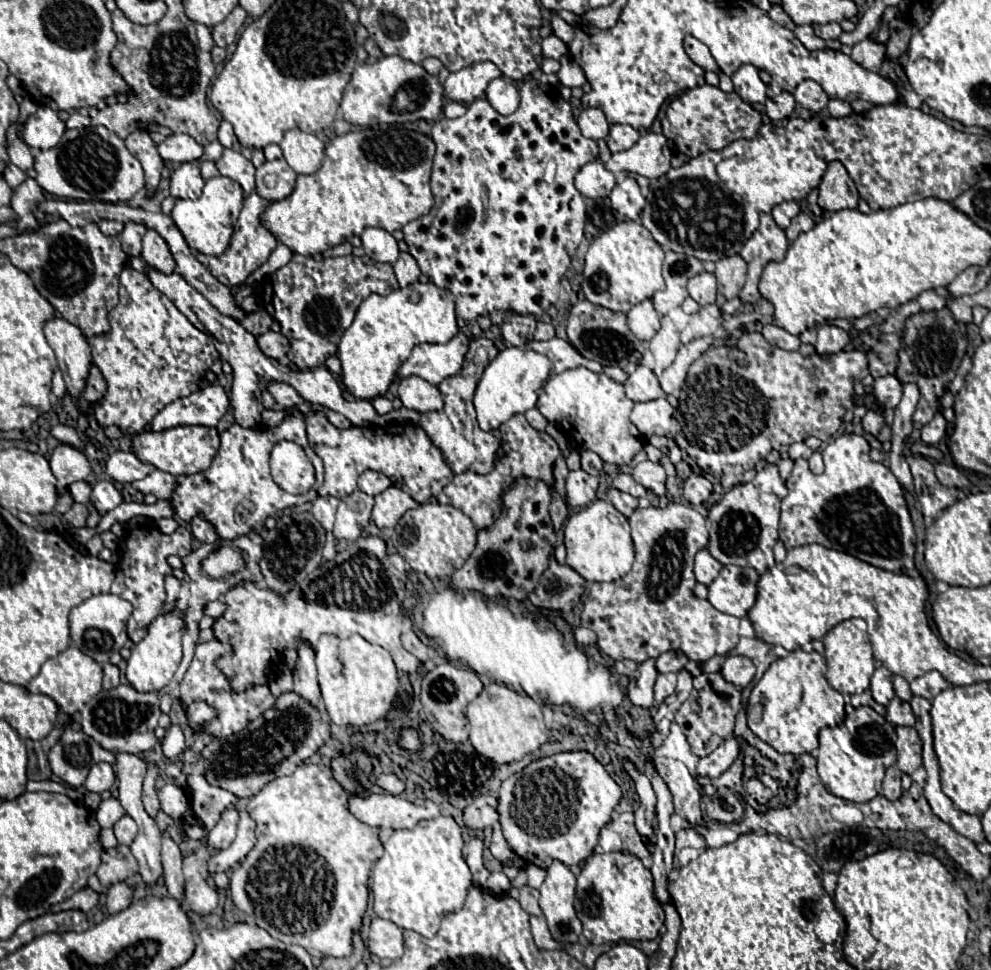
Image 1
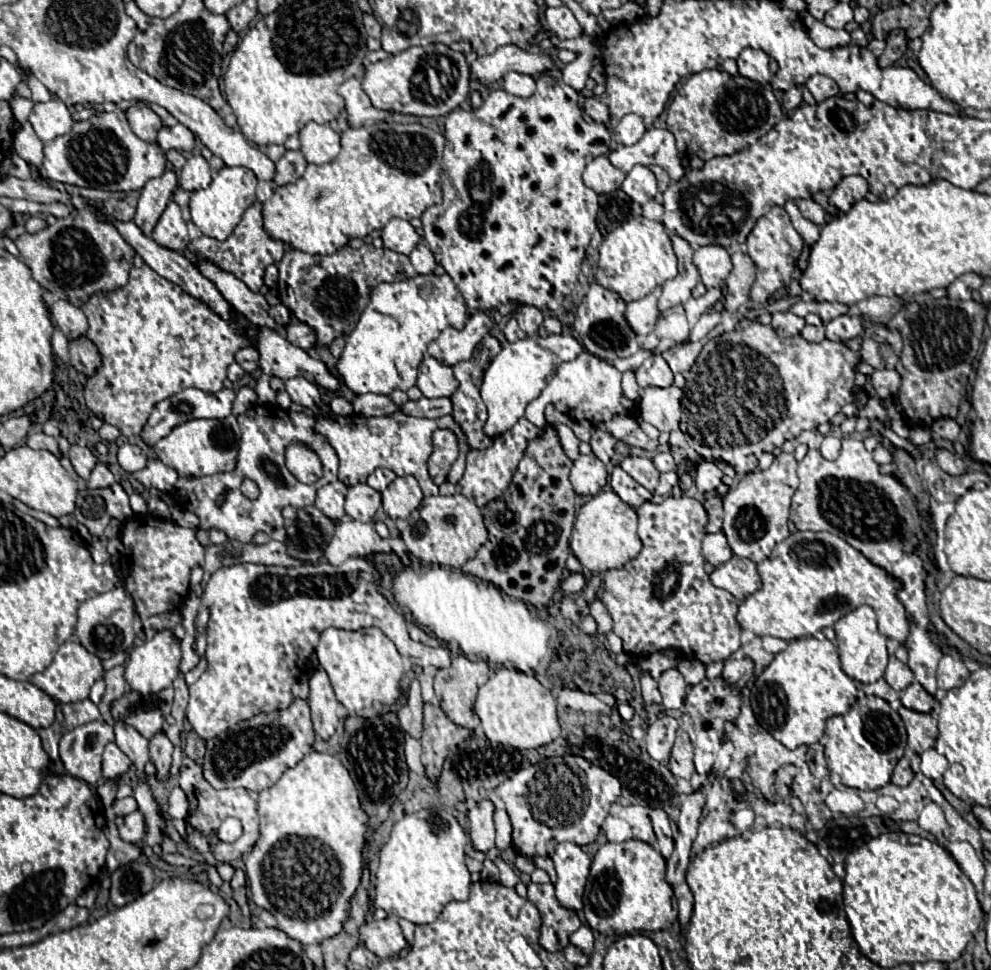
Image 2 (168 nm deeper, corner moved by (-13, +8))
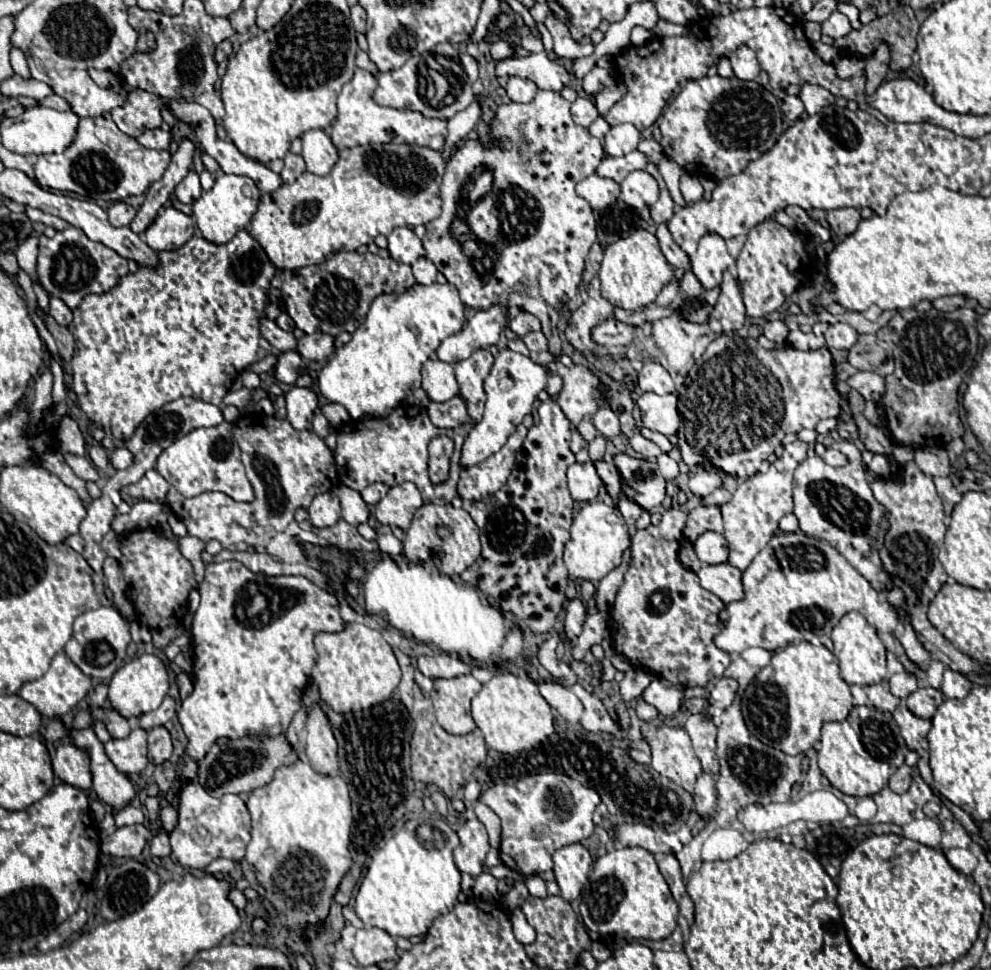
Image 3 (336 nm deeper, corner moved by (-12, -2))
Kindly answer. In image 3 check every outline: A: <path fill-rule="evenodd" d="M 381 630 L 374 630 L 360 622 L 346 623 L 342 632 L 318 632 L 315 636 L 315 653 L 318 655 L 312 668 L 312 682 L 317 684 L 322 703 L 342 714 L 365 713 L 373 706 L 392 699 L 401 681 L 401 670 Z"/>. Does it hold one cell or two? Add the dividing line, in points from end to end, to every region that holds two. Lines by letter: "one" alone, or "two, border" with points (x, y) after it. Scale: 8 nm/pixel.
A: one

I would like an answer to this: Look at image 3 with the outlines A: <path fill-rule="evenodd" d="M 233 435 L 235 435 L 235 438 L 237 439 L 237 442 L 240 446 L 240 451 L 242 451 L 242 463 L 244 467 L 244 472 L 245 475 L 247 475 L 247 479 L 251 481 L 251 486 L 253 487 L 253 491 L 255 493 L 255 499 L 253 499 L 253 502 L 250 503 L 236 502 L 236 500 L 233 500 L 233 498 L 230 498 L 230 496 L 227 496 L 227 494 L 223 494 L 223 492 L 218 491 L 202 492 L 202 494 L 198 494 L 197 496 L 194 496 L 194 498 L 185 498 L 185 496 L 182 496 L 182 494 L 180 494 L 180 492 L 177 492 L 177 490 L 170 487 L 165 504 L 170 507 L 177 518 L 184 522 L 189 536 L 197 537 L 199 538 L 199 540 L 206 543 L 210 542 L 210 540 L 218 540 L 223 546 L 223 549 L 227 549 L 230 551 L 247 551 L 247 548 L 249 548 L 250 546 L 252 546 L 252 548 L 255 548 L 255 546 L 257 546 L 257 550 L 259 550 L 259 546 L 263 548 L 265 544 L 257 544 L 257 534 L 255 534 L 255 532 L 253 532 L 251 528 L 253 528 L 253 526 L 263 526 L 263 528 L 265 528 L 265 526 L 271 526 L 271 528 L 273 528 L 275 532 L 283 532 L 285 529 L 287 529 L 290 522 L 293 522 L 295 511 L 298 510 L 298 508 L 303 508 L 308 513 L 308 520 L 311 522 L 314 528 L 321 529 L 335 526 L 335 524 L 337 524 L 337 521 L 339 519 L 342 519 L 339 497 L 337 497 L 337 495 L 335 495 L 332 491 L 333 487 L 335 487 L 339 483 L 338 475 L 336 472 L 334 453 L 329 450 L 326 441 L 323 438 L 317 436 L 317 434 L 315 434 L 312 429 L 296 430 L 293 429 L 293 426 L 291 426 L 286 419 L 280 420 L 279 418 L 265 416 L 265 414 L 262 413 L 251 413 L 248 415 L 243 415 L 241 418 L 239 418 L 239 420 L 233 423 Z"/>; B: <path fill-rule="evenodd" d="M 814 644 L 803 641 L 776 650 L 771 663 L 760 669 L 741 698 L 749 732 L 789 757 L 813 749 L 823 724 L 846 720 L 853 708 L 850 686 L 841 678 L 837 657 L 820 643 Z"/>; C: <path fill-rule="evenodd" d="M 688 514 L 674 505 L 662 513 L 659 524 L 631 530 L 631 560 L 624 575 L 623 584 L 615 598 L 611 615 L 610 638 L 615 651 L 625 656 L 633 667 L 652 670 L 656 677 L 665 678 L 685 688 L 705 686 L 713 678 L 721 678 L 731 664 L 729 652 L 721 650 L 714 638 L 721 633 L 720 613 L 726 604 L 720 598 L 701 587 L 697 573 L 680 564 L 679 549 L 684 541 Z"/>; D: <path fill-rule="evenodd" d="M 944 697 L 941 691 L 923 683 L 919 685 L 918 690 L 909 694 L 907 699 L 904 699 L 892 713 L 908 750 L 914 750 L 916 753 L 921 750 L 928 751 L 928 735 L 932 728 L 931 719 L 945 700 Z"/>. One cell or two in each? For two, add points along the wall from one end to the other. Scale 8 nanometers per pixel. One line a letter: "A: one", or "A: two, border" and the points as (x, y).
A: two, border (331, 491), (325, 490), (320, 492), (305, 510)
B: one
C: one
D: two, border (903, 702), (915, 715), (930, 719)

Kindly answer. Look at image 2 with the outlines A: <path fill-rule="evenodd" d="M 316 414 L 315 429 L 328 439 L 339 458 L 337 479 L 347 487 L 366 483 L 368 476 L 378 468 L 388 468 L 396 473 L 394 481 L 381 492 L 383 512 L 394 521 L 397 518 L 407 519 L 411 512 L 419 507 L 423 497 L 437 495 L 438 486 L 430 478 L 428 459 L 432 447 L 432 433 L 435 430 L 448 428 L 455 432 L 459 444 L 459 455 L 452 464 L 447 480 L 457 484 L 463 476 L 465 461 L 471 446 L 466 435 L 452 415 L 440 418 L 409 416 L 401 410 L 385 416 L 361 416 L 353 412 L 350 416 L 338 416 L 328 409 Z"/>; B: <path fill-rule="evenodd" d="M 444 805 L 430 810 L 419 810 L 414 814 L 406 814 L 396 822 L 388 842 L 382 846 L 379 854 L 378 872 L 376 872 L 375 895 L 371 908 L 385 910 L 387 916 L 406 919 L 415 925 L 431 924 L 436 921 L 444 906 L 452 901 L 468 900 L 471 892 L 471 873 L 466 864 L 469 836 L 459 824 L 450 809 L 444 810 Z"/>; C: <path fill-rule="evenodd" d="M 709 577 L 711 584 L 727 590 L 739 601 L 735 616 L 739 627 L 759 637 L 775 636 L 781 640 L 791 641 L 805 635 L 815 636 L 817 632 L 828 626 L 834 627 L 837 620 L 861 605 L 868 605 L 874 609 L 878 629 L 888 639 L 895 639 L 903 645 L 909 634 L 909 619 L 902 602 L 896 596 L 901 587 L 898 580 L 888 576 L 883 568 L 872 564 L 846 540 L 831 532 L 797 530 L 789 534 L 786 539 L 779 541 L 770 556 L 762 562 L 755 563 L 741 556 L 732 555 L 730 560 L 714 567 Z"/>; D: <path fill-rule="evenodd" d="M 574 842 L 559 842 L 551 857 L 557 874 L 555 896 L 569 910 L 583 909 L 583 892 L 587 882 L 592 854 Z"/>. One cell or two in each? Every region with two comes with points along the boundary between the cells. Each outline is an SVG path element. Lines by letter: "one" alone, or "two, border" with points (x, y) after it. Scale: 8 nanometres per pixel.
A: two, border (396, 477), (411, 475), (418, 483), (423, 496)
B: one
C: two, border (756, 563), (755, 568), (760, 585), (752, 593), (739, 601)
D: one

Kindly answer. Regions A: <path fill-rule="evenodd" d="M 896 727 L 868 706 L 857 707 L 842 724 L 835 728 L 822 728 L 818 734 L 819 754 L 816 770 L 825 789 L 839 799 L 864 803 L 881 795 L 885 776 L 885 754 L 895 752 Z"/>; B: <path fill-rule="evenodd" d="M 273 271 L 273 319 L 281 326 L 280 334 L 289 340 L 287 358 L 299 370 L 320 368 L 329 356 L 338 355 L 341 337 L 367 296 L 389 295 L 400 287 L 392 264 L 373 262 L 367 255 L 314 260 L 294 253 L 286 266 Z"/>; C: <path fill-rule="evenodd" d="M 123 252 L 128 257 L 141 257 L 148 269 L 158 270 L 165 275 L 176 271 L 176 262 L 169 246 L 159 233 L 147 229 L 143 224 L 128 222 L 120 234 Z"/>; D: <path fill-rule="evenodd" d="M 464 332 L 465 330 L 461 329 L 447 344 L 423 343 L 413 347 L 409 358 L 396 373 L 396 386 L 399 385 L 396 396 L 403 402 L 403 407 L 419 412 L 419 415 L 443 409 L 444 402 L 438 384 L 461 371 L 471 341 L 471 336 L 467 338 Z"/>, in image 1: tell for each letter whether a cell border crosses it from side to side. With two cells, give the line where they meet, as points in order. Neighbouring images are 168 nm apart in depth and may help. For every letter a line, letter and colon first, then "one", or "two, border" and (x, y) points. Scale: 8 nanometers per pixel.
A: one
B: one
C: two, border (147, 229), (141, 240), (141, 256)
D: two, border (397, 381), (413, 374), (437, 386)

